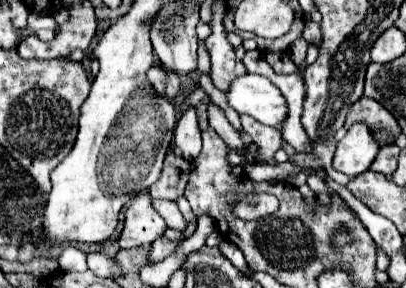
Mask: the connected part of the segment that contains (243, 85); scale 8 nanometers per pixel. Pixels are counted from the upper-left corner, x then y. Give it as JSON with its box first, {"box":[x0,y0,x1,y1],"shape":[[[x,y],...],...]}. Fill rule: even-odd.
{"box":[227,74,289,126],"shape":[[[245,74],[233,80],[227,92],[231,108],[239,114],[249,114],[265,126],[279,126],[285,122],[289,108],[281,90],[265,76]]]}

